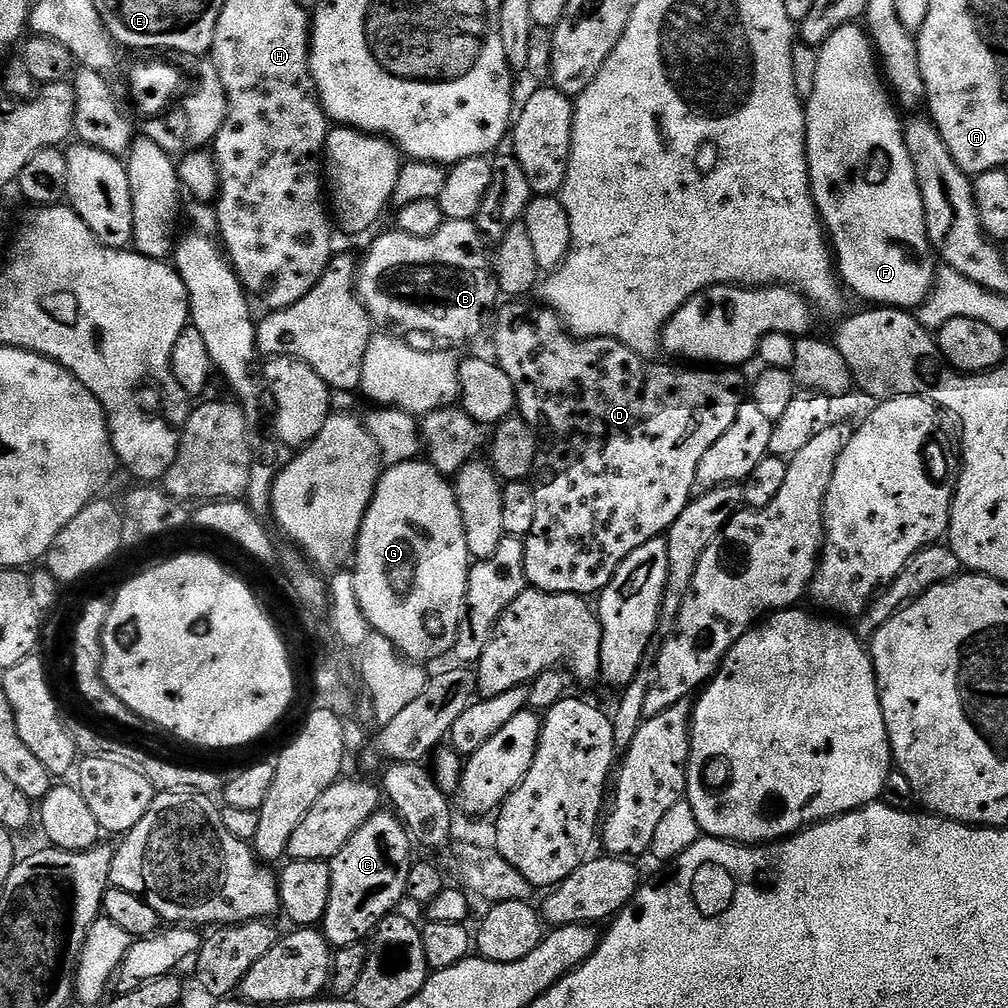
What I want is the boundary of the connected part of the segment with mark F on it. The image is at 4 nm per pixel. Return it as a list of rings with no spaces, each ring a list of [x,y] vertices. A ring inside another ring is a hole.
[[[856,22],[834,30],[834,34],[819,45],[818,74],[814,74],[814,90],[806,100],[808,177],[812,197],[825,233],[830,237],[834,267],[841,285],[851,295],[853,292],[864,300],[872,300],[868,302],[873,305],[912,310],[923,304],[932,291],[938,264],[930,255],[922,194],[918,190],[914,162],[910,162],[910,150],[906,150],[899,114],[886,87],[872,37]]]

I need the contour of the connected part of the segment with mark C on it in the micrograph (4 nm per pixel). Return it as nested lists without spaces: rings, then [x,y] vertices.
[[[381,810],[342,846],[332,861],[330,902],[322,921],[324,937],[333,949],[367,941],[387,916],[393,915],[405,899],[406,878],[414,857],[414,841],[400,820],[391,811]]]

